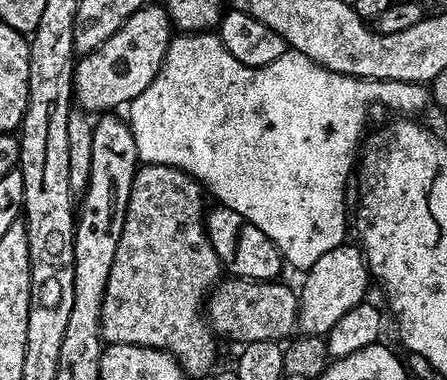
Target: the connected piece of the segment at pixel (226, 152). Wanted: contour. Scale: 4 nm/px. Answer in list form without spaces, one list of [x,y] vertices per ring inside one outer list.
[[[180,31],[173,36],[172,42],[166,47],[166,55],[150,87],[146,87],[142,95],[128,102],[126,120],[134,135],[136,156],[143,164],[169,165],[186,171],[194,180],[200,182],[211,196],[213,193],[220,200],[217,202],[223,208],[238,211],[242,219],[254,223],[254,227],[258,227],[258,231],[262,231],[262,235],[266,235],[266,239],[270,239],[274,247],[278,247],[281,257],[289,266],[293,265],[294,268],[300,269],[299,271],[307,271],[311,265],[318,263],[318,259],[322,259],[322,255],[326,255],[326,251],[334,251],[334,247],[345,244],[344,228],[347,225],[349,228],[350,217],[349,214],[348,217],[344,214],[344,188],[348,185],[348,176],[351,173],[353,176],[354,162],[357,160],[358,150],[361,148],[362,138],[366,133],[364,124],[368,121],[368,108],[375,101],[381,101],[388,109],[397,109],[400,112],[397,114],[416,115],[419,109],[429,108],[430,93],[423,84],[415,81],[370,81],[363,77],[347,77],[345,73],[335,73],[314,63],[314,59],[302,55],[296,49],[288,49],[281,57],[274,59],[274,63],[247,65],[234,59],[234,55],[226,51],[219,32],[185,33]]]

